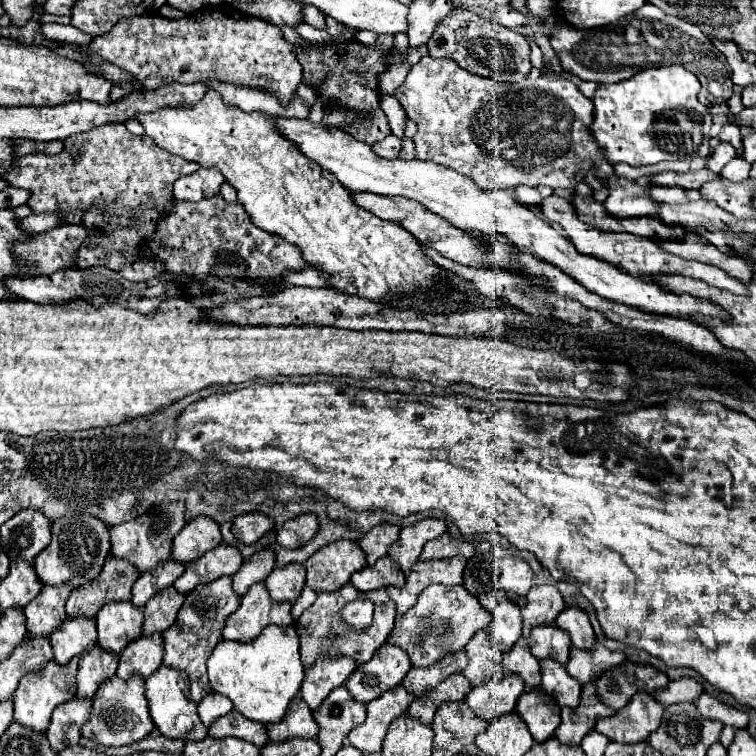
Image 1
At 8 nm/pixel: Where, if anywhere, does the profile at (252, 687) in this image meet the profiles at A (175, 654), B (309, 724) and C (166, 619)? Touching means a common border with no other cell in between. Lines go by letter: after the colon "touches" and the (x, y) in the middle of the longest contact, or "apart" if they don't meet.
A: touches (206, 668)
B: touches (285, 713)
C: apart

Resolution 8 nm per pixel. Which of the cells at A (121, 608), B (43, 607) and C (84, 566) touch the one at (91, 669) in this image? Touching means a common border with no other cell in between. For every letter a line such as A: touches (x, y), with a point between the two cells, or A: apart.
A: touches (107, 650)
B: apart
C: apart

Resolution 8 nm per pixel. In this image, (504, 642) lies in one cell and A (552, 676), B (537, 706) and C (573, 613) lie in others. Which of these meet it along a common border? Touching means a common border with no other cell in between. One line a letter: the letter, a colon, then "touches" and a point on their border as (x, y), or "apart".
A: apart
B: apart
C: apart

